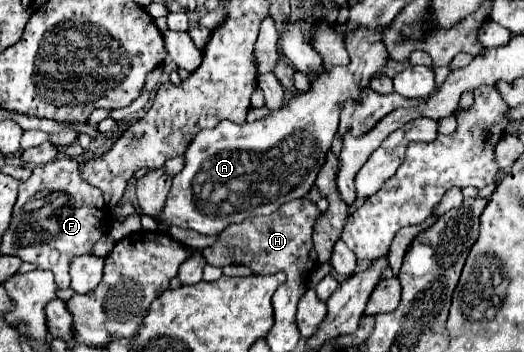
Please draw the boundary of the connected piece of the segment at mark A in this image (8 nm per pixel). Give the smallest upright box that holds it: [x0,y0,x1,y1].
[154,25,388,235]

